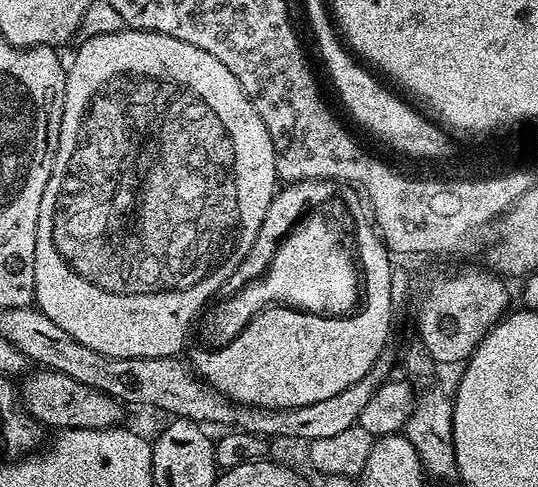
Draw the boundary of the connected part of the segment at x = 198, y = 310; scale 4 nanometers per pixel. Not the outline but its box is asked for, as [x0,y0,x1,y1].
[35,27,278,357]

